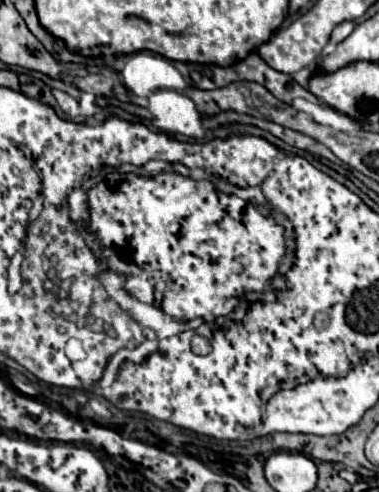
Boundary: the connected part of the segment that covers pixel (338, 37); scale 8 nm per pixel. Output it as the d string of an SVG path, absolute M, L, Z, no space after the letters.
M344 21L344 23L340 23L334 31L332 31L332 37L330 37L330 43L334 43L334 45L338 45L340 41L344 41L350 33L352 33L352 29L354 29L354 23L352 21Z

